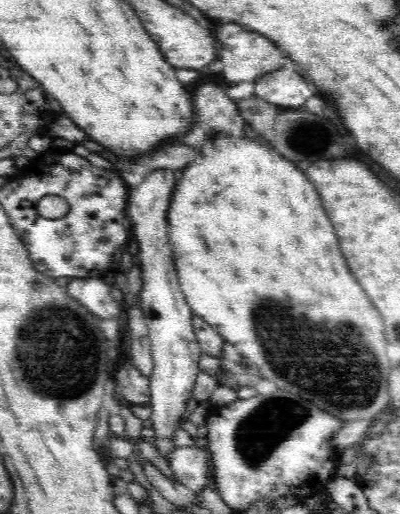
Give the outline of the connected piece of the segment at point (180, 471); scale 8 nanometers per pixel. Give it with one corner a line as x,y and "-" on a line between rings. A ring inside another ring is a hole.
202,444
178,447
167,463
177,481
198,495
211,483
211,452

